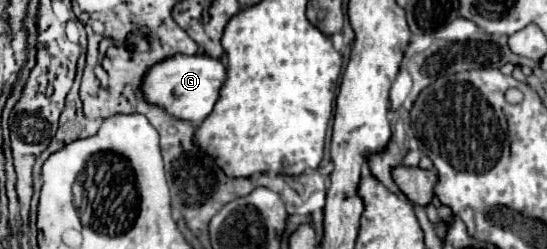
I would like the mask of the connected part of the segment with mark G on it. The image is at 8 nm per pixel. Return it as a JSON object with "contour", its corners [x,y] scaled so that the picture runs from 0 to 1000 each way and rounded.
{"contour":[[[320,221],[265,301],[265,382],[272,382],[272,414],[294,414],[324,478],[346,478],[353,502],[367,502],[389,446],[411,317],[415,269],[400,237],[378,221]]]}

